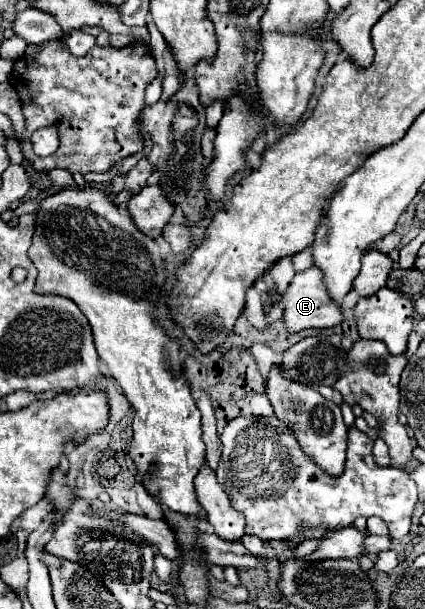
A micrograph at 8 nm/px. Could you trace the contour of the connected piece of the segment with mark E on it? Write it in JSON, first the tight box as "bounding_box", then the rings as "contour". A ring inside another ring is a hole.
{"bounding_box":[281,266,343,334],"contour":[[[311,266],[309,270],[295,274],[289,288],[281,296],[283,298],[281,300],[283,310],[285,310],[283,312],[283,322],[285,322],[285,328],[287,328],[289,334],[295,334],[295,332],[301,332],[301,330],[307,330],[307,328],[331,328],[331,326],[337,326],[343,320],[341,308],[329,298],[321,276],[323,276],[321,270]]]}

